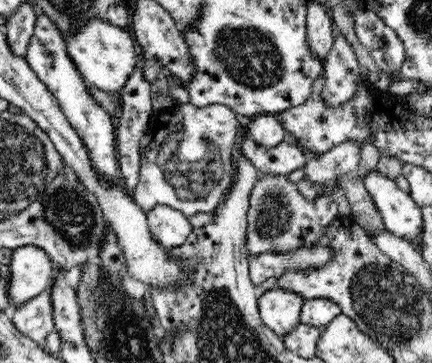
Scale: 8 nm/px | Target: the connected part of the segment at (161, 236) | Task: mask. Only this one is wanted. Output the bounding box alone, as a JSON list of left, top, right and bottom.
[147,205,193,248]

